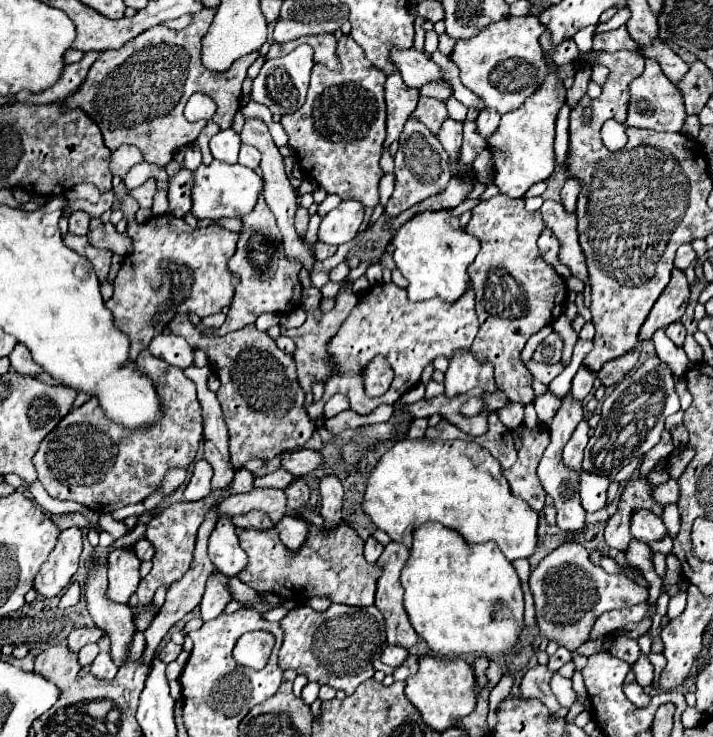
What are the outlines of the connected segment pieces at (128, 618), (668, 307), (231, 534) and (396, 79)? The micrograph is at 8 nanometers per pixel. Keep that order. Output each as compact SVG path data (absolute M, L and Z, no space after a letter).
M96 562L90 566L86 582L84 582L84 598L86 608L96 626L104 628L112 640L112 660L116 666L124 666L130 654L134 626L132 614L126 604L116 604L106 598L108 578L106 578L106 564Z
M672 270L672 280L656 300L656 306L652 306L646 322L640 328L640 340L650 340L652 334L660 328L668 328L672 322L680 320L686 312L690 296L690 286L680 270Z
M222 516L214 528L208 542L208 556L216 570L228 578L238 578L238 574L248 566L248 558L238 544L236 526L232 524L230 516Z
M390 74L386 80L386 106L388 106L388 120L386 120L386 142L384 146L390 146L398 140L404 122L414 112L420 98L420 90L412 90L404 86L404 80L400 74Z

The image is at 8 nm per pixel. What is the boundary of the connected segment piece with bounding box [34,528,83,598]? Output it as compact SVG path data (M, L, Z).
M66 528L34 578L34 590L44 598L58 596L68 588L74 572L78 570L80 552L83 550L82 534L79 528Z

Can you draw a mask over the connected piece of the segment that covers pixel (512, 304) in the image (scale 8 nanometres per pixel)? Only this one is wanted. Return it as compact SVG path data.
M504 194L480 202L466 226L468 234L480 240L480 252L468 268L476 292L476 314L480 318L480 332L472 344L472 352L476 358L494 364L496 386L506 392L510 402L520 404L534 400L532 374L522 364L520 354L528 338L552 324L566 304L566 282L540 258L536 246L544 228L540 210L528 212L522 198L514 200Z

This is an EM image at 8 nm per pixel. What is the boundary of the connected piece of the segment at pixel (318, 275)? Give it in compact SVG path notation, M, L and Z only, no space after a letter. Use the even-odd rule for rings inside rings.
M360 232L360 234L352 240L352 242L338 246L338 252L336 252L334 256L330 256L330 258L326 258L326 260L322 260L322 262L318 262L318 260L314 262L314 266L312 266L312 270L310 270L310 280L312 280L312 286L320 288L322 284L326 284L326 282L328 282L328 272L330 272L332 268L336 268L336 266L338 266L338 264L346 258L348 250L360 242L362 234L364 234L364 232Z

